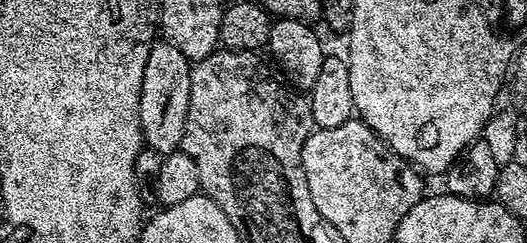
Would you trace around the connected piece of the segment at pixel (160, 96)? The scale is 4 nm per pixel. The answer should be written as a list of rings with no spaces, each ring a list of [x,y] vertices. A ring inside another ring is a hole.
[[[167,42],[153,43],[142,70],[140,91],[140,134],[143,143],[156,152],[167,154],[179,149],[182,130],[186,126],[186,110],[190,106],[190,73],[192,64]]]

